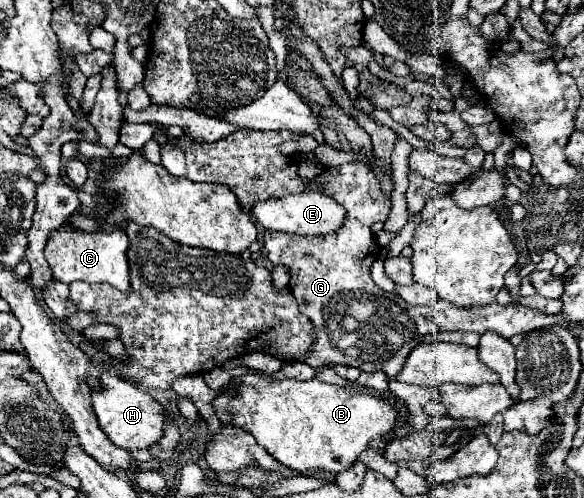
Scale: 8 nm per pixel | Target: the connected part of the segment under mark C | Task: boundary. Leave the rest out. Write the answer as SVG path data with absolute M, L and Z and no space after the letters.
M69 227L55 229L45 247L45 259L53 271L53 277L63 283L71 281L87 281L87 283L109 283L119 291L131 291L131 275L129 275L129 261L127 261L129 239L125 231L117 229L113 233L97 231L75 231Z

